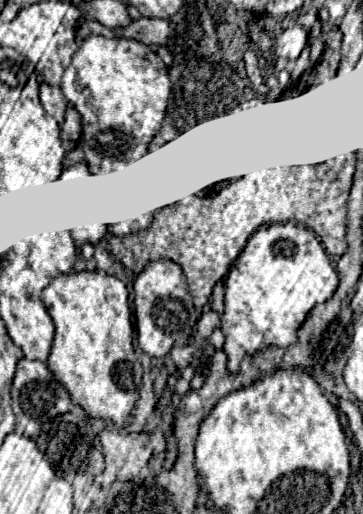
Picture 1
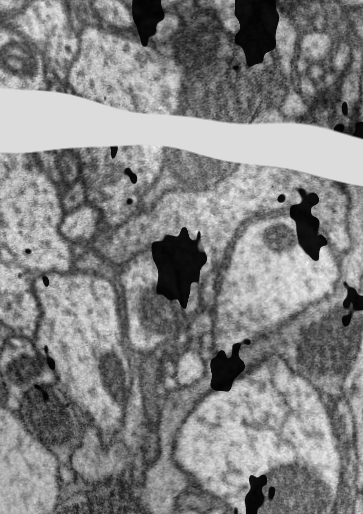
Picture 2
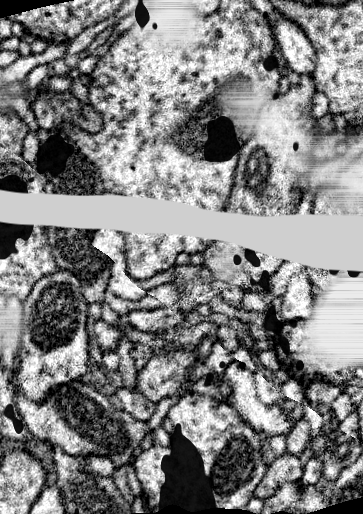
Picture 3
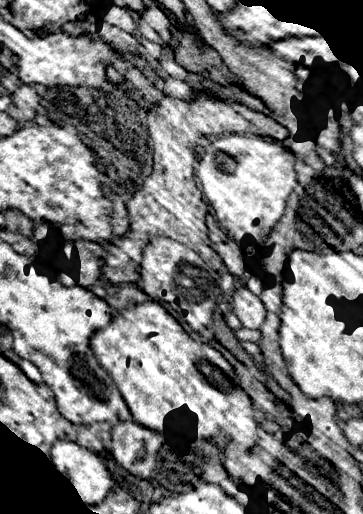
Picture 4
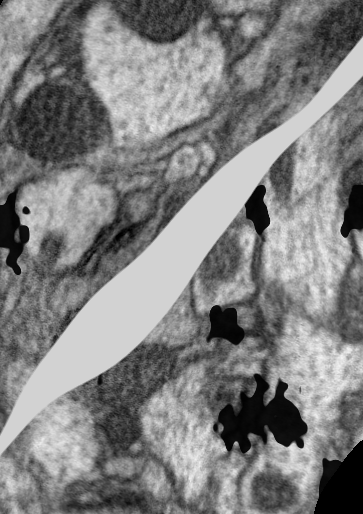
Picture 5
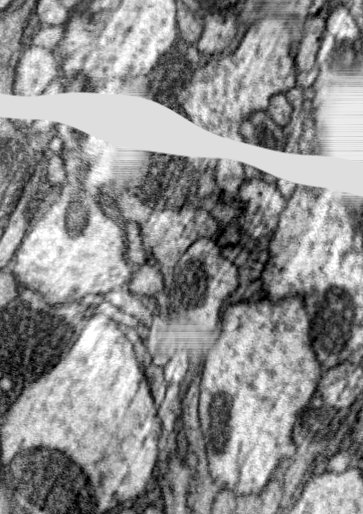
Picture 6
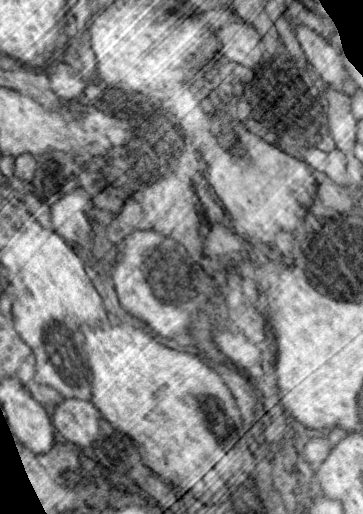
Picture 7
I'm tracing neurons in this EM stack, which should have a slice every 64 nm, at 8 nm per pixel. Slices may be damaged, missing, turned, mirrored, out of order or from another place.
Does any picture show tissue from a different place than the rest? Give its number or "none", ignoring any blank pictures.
3

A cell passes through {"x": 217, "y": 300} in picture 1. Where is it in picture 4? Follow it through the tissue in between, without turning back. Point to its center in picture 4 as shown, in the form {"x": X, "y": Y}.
{"x": 215, "y": 234}

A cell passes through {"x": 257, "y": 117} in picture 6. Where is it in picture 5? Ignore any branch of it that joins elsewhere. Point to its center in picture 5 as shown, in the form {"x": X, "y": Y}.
{"x": 224, "y": 391}

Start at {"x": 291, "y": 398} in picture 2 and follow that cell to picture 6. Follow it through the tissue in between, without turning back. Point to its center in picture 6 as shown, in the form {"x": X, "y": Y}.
{"x": 88, "y": 408}

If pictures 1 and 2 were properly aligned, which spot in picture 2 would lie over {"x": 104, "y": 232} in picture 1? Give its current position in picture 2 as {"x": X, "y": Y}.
{"x": 90, "y": 231}

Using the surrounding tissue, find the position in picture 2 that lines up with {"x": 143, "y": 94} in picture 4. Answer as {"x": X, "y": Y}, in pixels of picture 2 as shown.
{"x": 265, "y": 97}

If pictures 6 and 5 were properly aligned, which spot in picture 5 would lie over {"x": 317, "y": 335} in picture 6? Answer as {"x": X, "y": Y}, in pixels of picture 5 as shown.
{"x": 344, "y": 289}

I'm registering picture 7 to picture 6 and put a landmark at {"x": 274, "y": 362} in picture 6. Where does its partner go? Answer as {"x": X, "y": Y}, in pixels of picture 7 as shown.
{"x": 122, "y": 380}

